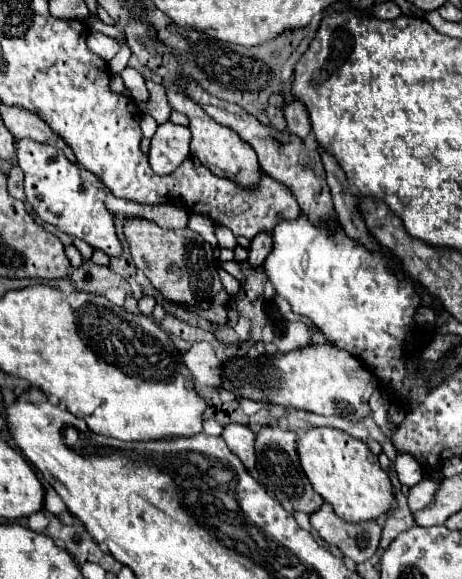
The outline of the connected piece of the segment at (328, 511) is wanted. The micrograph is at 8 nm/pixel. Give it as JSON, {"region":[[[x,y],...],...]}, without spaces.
{"region":[[[323,503],[323,507],[311,515],[311,527],[327,545],[335,545],[355,563],[363,563],[373,557],[381,535],[381,529],[375,521],[349,525],[341,521],[327,503]]]}

